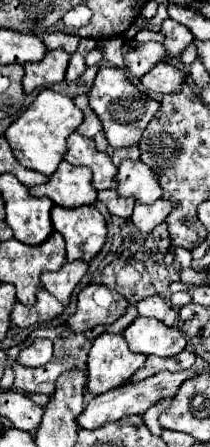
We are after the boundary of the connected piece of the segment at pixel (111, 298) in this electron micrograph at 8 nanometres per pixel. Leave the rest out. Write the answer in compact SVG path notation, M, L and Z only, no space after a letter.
M88 284L80 290L76 312L68 316L66 326L74 334L82 334L86 330L92 330L98 324L116 322L126 310L126 306L128 306L128 300L122 294L102 284Z

